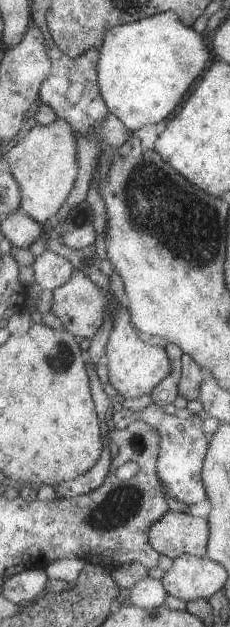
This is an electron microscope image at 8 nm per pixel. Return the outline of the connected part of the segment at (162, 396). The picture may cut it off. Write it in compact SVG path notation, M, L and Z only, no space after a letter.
M167 343L165 346L170 358L170 374L153 390L151 397L154 403L158 403L162 408L168 404L174 404L179 395L179 384L183 369L184 351L174 343Z

